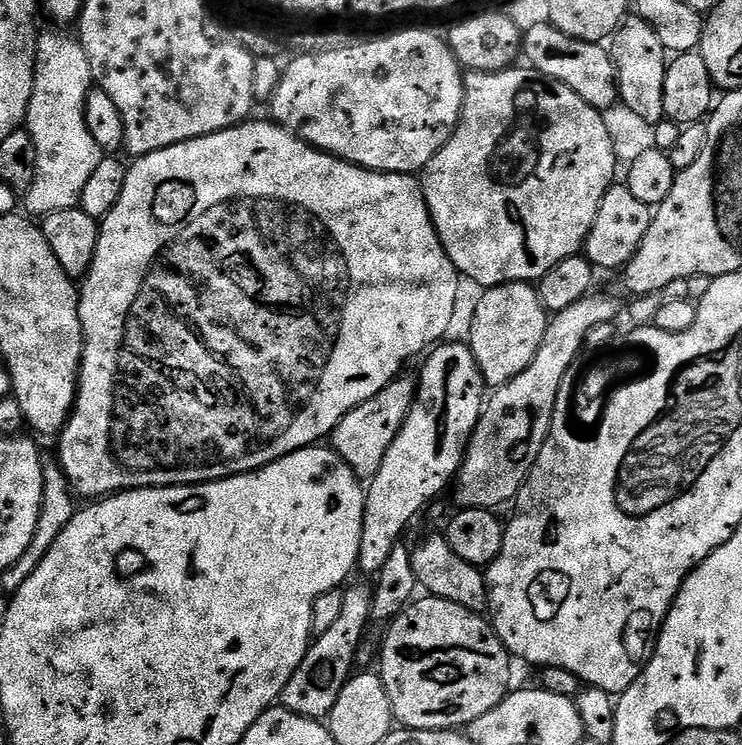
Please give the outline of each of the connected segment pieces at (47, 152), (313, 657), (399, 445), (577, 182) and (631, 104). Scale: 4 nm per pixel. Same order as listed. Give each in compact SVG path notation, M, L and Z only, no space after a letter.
M41 31L36 37L34 90L30 94L26 121L26 130L32 135L36 151L36 173L30 190L22 196L23 211L32 218L43 218L58 210L70 210L77 207L87 180L94 175L98 162L106 155L98 146L98 142L94 142L90 130L86 130L86 98L94 87L90 58L86 58L86 50L82 50L80 41L75 35L67 36L64 33L67 31L56 31L60 32Z
M356 584L353 588L345 587L343 589L344 597L342 598L342 614L338 614L338 622L326 630L326 634L313 639L307 654L302 658L298 670L290 678L282 697L283 707L289 708L294 714L309 716L311 720L323 721L334 710L334 702L338 702L338 694L342 694L342 686L353 675L354 667L352 663L356 660L356 651L360 648L360 643L364 640L364 631L367 630L368 624L372 620L372 593L373 589L364 584Z
M441 342L423 357L424 365L420 368L420 376L416 380L416 397L412 403L410 414L398 430L398 438L390 442L390 450L386 450L386 458L382 458L382 466L371 477L364 498L364 521L362 522L362 542L360 543L359 571L379 574L382 566L386 566L386 558L394 551L394 546L401 543L408 523L431 502L435 496L444 492L444 487L453 483L460 471L460 463L464 461L464 453L472 441L472 431L478 426L480 416L484 413L486 403L486 385L478 370L478 362L467 343L448 344Z
M513 66L505 68L502 72L469 71L465 75L464 109L458 126L446 142L446 146L442 146L442 150L438 150L434 158L430 158L422 173L422 187L426 206L432 215L432 225L436 227L436 233L444 244L450 262L454 262L456 271L465 281L473 280L474 283L481 284L479 287L484 290L503 284L539 282L551 268L558 266L558 262L577 255L585 247L590 230L594 226L594 218L598 214L598 206L617 179L618 161L603 118L604 113L601 109L590 106L582 98L578 98L578 94L574 94L570 86L527 66Z
M632 14L620 24L616 35L611 37L610 51L616 67L616 87L621 105L629 107L638 117L655 126L665 119L662 106L662 90L666 86L666 70L669 53L665 52L658 34L642 17Z

